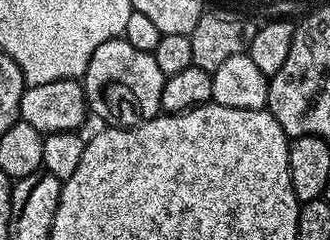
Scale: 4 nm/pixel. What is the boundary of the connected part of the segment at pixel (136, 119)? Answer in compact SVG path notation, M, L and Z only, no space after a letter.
M123 37L108 39L91 53L91 61L83 76L85 102L106 124L115 127L138 127L161 111L163 85L167 76L159 69L152 53L135 49Z

